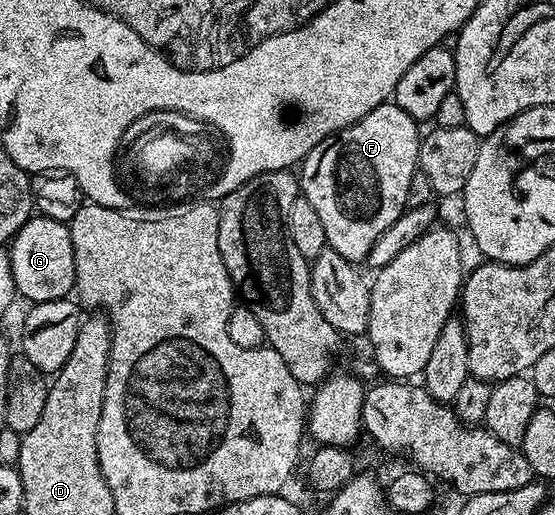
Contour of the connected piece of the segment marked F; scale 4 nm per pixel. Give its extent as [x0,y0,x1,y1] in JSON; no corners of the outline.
[298,101,422,264]

